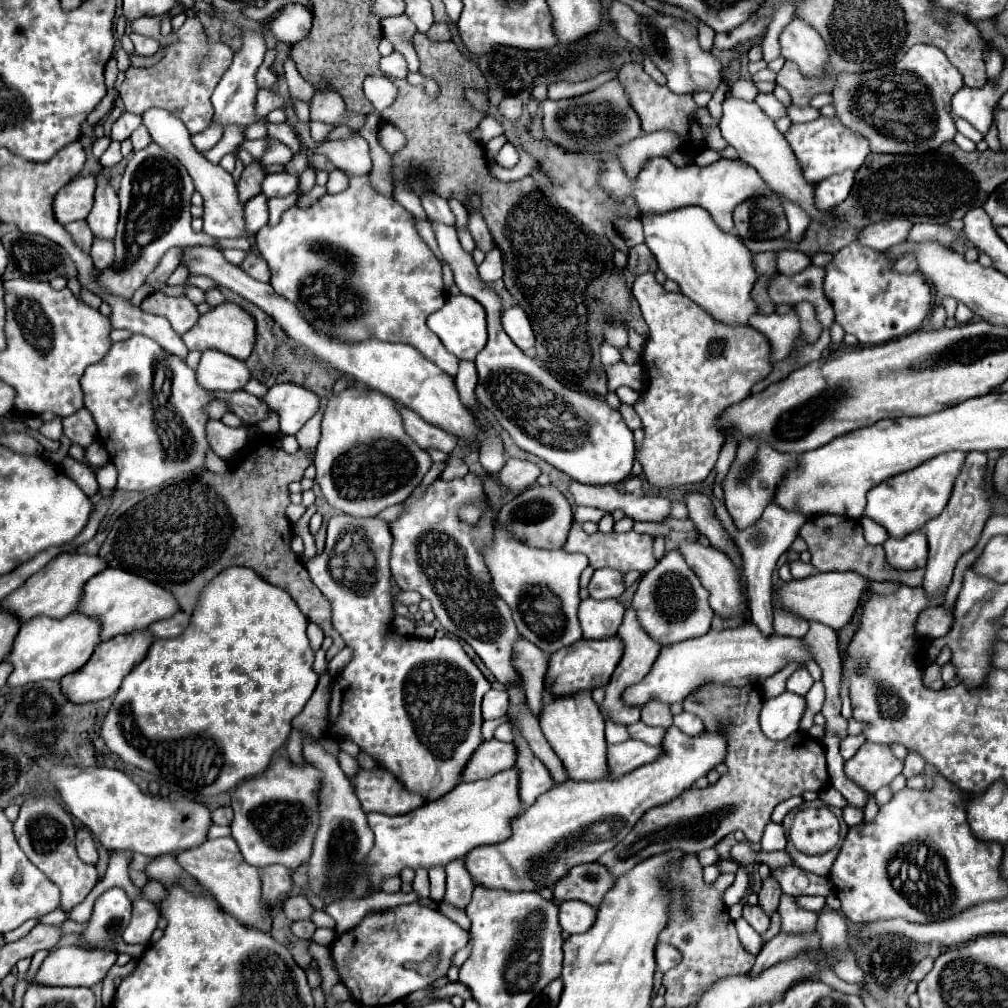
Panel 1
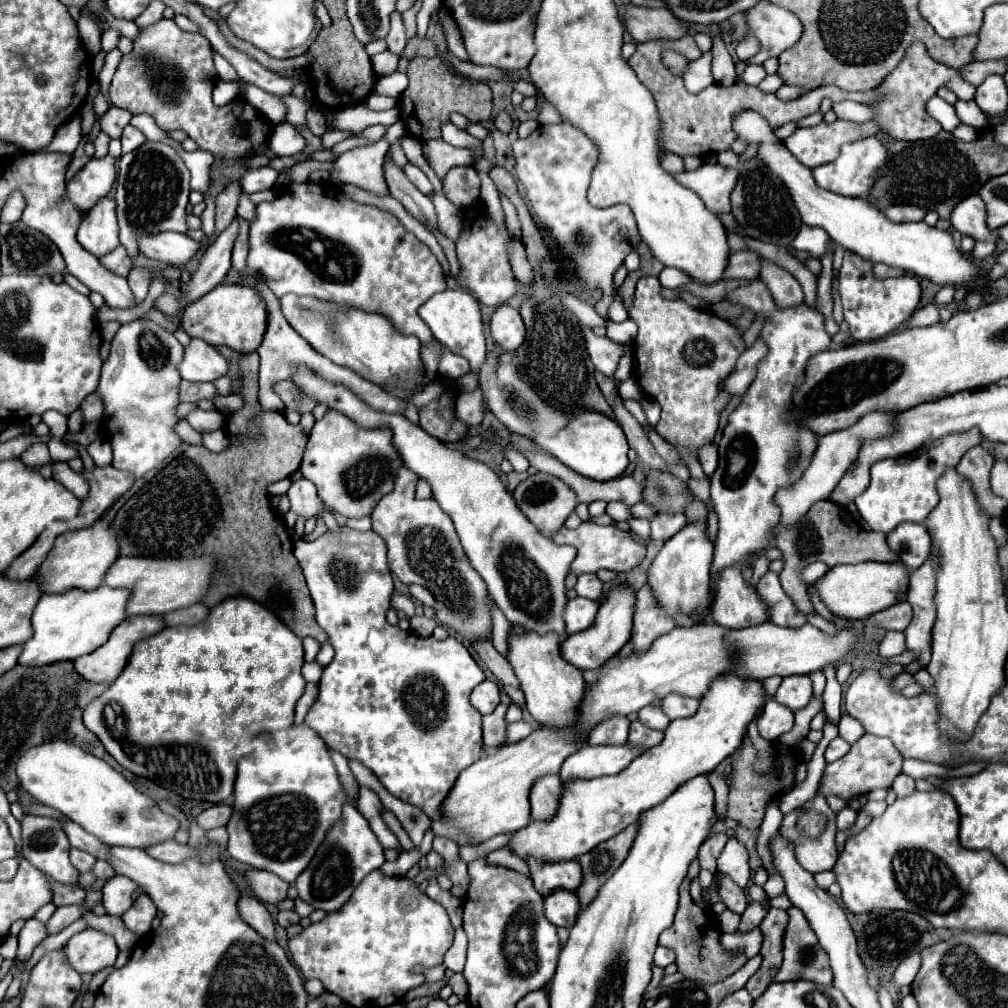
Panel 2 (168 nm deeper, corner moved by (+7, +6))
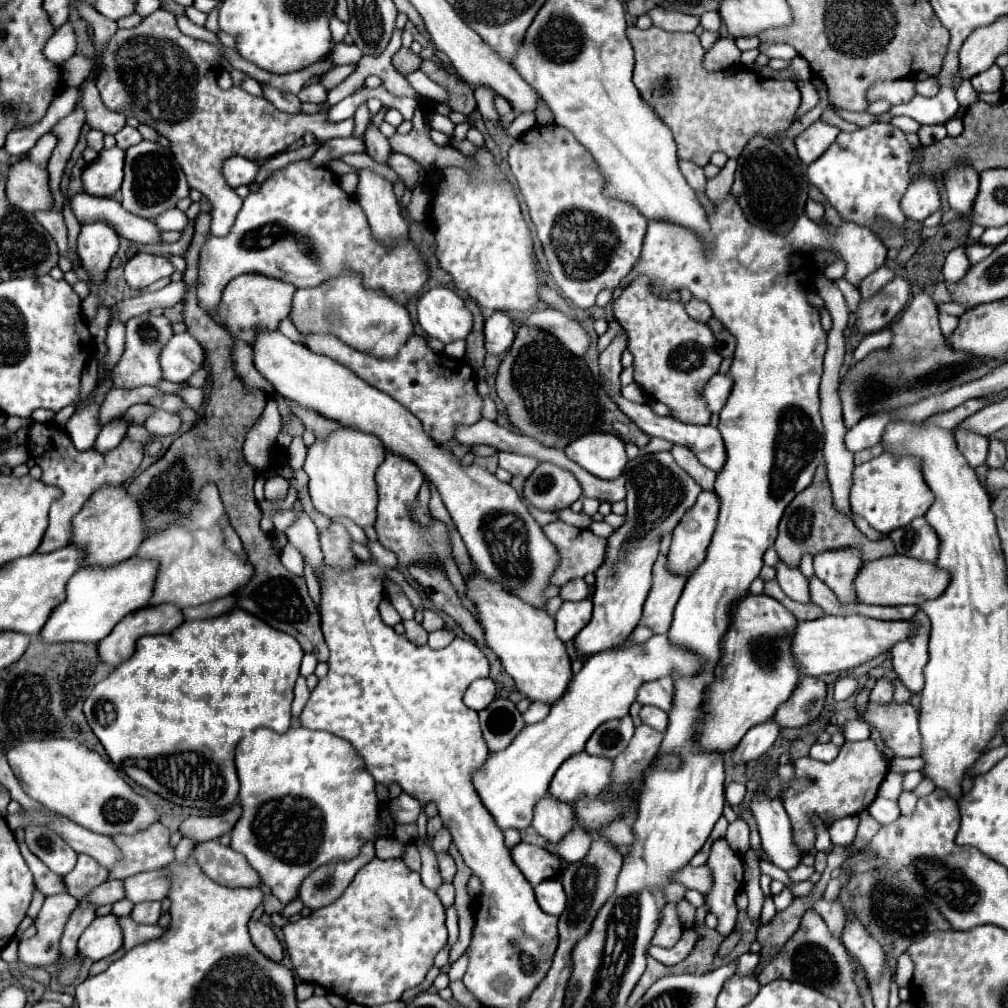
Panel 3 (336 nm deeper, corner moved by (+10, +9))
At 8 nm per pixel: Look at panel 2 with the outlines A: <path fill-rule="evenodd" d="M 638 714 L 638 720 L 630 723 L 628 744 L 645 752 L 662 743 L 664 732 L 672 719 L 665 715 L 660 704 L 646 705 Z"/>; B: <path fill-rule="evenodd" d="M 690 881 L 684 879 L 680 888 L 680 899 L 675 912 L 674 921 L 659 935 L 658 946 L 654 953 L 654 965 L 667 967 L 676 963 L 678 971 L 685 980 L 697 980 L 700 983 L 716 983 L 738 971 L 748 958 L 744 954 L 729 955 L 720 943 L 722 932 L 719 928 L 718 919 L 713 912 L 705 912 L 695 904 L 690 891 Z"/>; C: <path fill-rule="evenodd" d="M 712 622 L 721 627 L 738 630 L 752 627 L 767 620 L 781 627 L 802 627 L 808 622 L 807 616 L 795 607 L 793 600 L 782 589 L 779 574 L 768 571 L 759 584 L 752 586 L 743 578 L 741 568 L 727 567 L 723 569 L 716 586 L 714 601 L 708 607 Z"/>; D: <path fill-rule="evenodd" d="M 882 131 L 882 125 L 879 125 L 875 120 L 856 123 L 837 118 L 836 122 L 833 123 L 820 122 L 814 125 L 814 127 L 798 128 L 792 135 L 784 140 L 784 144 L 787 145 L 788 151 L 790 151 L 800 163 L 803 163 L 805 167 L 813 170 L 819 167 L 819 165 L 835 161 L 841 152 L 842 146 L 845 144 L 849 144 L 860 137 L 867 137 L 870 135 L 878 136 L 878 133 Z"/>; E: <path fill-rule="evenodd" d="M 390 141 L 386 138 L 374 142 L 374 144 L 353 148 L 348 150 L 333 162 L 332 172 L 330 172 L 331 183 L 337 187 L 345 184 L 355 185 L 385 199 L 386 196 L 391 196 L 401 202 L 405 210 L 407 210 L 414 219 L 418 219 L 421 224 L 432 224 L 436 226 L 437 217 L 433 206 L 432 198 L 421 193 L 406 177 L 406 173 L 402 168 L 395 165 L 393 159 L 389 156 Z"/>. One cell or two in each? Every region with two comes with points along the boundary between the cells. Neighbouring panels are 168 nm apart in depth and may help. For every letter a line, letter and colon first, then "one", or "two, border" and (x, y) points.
A: two, border (637, 720), (650, 728), (663, 732)
B: two, border (658, 946), (670, 948), (675, 955), (676, 962)
C: two, border (756, 586), (755, 590), (767, 608), (768, 619)
D: one
E: two, border (388, 155), (382, 163), (382, 171), (390, 195)

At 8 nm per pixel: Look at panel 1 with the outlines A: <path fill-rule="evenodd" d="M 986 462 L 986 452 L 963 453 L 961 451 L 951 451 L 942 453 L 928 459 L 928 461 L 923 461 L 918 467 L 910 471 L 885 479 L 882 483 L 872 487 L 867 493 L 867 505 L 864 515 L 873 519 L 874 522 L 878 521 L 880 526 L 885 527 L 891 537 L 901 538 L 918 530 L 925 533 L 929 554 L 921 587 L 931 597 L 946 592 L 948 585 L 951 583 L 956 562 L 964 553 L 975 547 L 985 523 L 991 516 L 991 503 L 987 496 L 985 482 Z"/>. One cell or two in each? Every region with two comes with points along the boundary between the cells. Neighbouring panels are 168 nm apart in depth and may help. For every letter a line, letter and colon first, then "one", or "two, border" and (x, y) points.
A: two, border (967, 453), (955, 476), (949, 499), (941, 511), (922, 529)

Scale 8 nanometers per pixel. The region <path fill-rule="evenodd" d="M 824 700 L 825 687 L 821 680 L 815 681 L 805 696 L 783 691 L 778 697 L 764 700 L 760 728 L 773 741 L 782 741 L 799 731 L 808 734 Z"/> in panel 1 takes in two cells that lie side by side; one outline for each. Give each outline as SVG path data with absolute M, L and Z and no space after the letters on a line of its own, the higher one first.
M821 680L815 681L812 688L805 695L805 713L802 716L799 730L807 733L813 725L813 718L816 713L821 712L825 700L825 687Z
M787 690L778 697L765 699L759 716L760 728L765 737L782 741L799 732L805 706L805 696Z

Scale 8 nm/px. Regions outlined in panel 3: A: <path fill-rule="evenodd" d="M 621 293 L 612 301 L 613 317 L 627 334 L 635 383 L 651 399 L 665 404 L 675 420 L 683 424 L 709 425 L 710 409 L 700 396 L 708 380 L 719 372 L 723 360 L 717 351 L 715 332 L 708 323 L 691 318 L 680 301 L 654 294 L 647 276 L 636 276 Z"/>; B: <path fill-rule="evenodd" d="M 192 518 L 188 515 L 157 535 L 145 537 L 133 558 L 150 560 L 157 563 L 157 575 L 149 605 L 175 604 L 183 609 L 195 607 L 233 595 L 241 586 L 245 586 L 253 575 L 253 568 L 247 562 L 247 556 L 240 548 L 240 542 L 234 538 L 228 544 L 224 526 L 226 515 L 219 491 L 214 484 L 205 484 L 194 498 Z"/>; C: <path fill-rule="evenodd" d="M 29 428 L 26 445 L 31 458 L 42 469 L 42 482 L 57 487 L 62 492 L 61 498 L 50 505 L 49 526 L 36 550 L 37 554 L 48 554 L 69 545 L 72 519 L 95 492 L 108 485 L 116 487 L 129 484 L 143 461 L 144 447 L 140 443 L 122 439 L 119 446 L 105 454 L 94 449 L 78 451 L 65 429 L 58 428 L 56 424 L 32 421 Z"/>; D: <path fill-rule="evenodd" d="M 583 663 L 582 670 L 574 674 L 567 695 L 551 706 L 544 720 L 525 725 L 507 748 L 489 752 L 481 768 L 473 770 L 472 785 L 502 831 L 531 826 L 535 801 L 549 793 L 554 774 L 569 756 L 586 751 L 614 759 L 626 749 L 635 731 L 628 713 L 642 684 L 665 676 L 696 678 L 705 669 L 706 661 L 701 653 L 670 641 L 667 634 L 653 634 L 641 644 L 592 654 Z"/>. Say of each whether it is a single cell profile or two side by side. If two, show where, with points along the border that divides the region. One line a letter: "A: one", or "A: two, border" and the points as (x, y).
A: one
B: one
C: one
D: two, border (628, 715), (604, 721), (585, 742), (585, 750)

